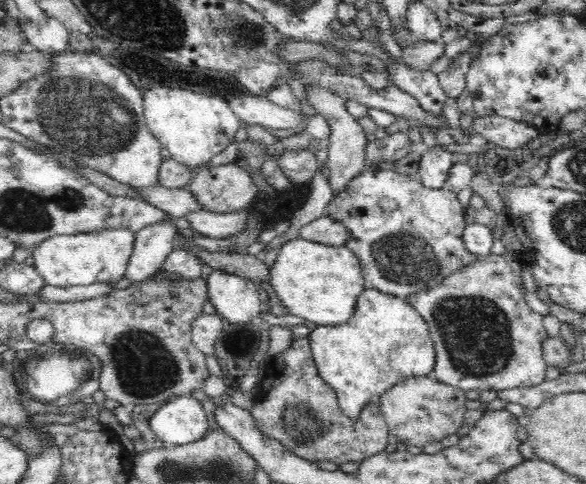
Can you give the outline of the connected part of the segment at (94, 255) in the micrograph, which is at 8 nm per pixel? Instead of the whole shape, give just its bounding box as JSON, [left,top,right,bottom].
[33,228,135,287]

